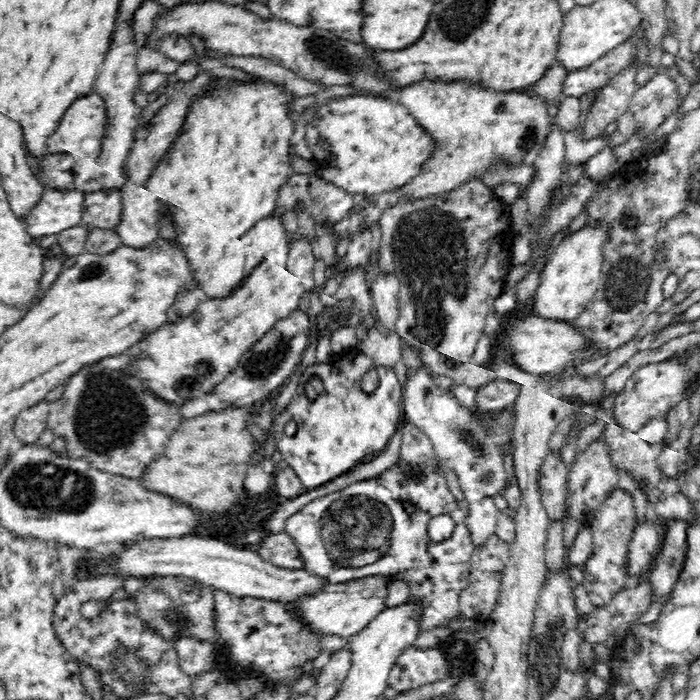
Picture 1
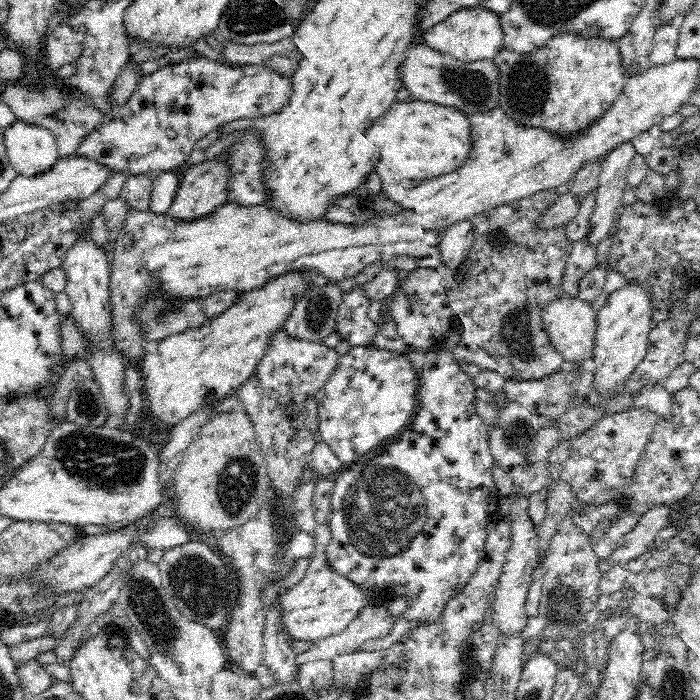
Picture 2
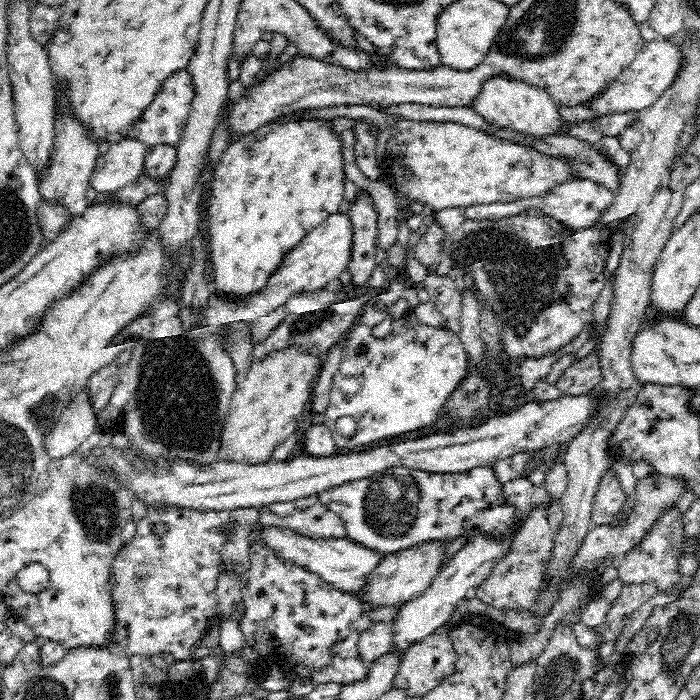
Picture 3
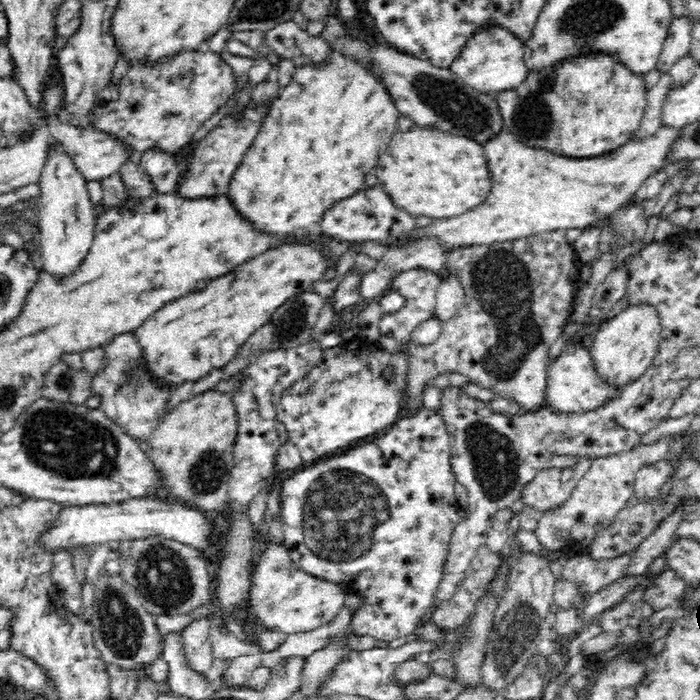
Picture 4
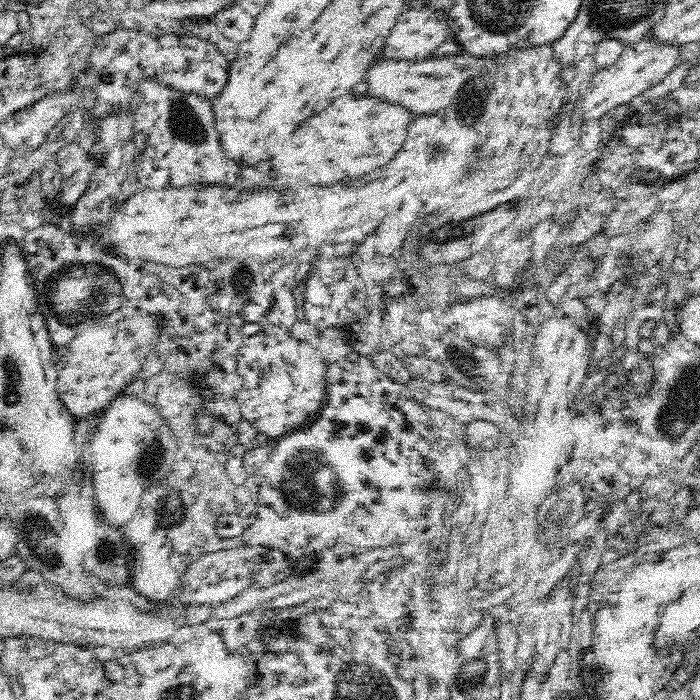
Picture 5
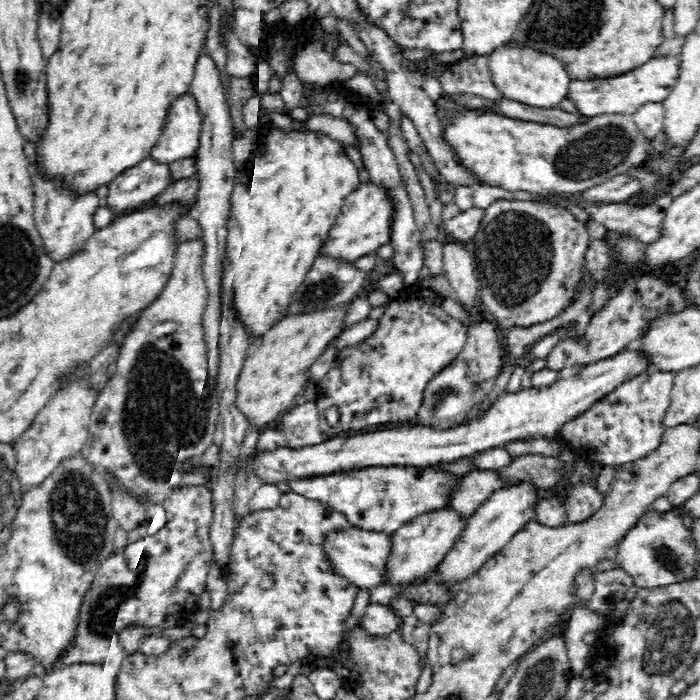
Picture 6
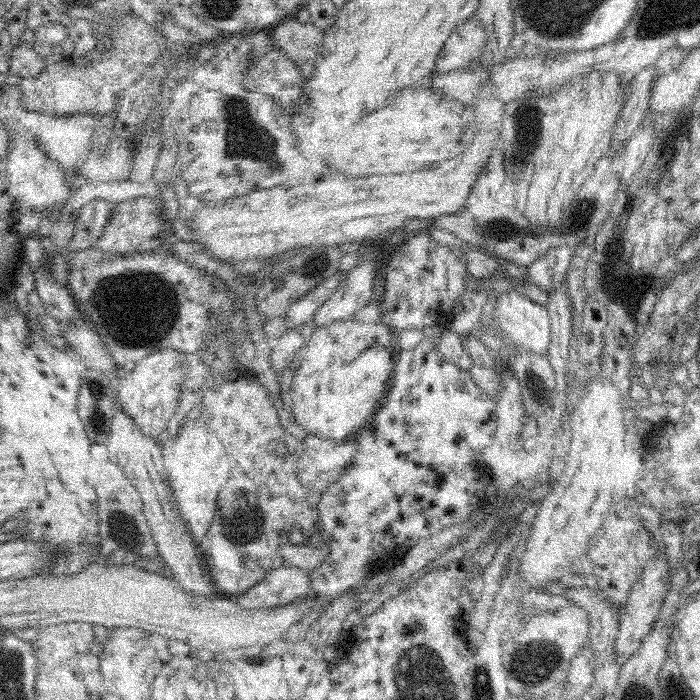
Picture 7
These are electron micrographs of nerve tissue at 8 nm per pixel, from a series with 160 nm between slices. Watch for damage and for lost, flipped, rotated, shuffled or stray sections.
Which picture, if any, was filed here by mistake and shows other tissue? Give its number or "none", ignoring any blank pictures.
none

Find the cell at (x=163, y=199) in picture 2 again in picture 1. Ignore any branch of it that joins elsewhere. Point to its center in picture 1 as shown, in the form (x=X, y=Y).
(x=102, y=209)

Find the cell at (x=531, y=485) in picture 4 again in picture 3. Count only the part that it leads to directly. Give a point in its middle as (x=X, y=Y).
(x=611, y=498)

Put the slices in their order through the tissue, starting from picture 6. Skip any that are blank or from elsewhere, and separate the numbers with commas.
6, 3, 1, 4, 2, 5, 7

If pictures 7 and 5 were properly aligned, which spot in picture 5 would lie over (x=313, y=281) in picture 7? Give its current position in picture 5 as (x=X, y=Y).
(x=247, y=291)

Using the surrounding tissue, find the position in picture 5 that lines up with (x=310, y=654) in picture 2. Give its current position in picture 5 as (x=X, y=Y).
(x=229, y=615)

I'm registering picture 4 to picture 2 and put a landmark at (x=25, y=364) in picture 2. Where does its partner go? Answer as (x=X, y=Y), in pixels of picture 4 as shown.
(x=0, y=334)

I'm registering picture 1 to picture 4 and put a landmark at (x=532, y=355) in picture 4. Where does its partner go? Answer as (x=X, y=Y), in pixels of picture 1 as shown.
(x=466, y=321)

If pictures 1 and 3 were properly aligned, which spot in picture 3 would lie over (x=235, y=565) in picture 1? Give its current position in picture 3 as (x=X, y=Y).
(x=274, y=532)

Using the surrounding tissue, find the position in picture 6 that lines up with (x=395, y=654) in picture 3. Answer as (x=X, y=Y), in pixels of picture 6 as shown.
(x=382, y=647)

